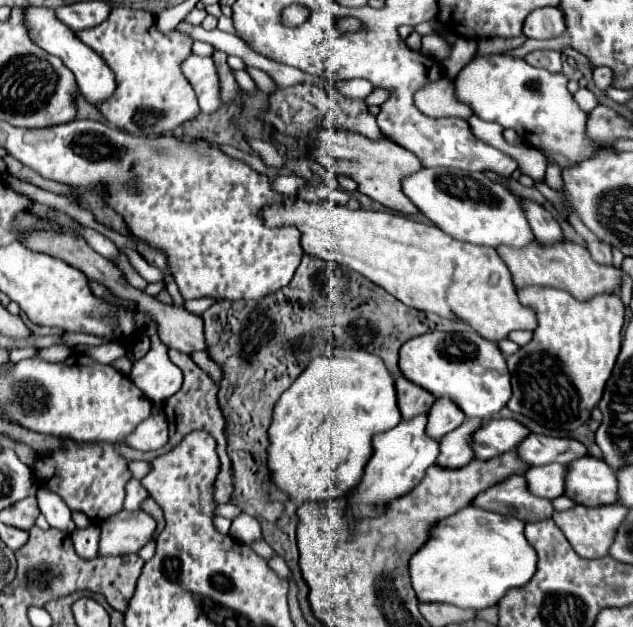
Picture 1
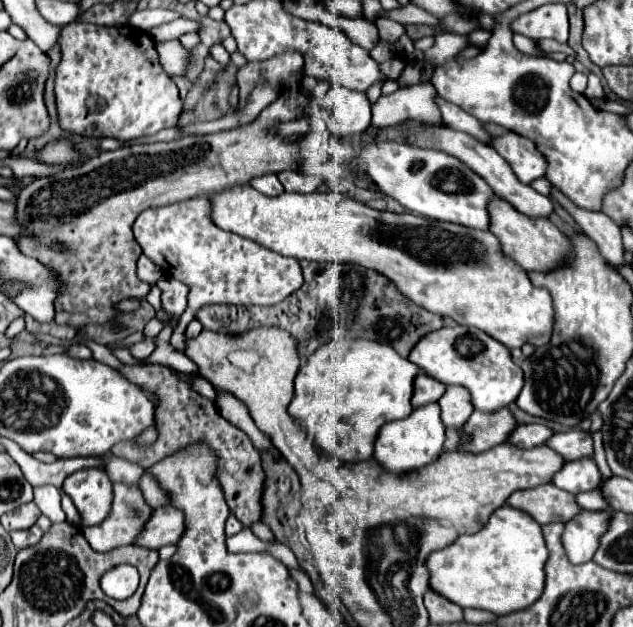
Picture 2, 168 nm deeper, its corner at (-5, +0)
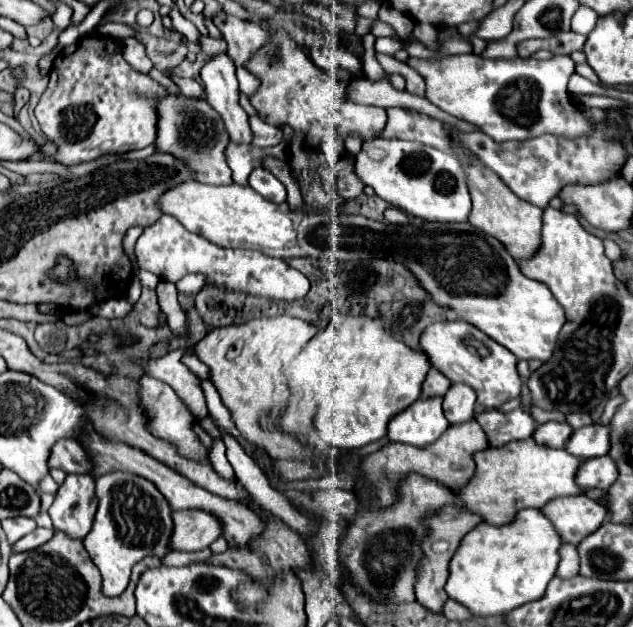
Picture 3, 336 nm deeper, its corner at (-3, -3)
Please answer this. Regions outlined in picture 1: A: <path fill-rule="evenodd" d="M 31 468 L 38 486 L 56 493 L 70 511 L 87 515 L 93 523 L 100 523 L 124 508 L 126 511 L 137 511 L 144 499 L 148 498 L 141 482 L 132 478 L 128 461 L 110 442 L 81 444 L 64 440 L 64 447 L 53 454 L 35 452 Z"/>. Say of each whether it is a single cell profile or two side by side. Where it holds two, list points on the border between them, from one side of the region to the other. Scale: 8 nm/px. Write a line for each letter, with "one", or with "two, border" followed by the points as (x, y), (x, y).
A: two, border (131, 477), (124, 485), (124, 507)

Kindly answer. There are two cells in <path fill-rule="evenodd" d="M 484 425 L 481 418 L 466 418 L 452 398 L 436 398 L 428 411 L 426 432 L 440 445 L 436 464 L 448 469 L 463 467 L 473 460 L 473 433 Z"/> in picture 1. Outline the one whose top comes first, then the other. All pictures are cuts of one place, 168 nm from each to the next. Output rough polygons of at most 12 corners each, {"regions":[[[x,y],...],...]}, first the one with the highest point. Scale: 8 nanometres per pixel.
{"regions":[[[436,398],[426,432],[439,442],[466,414],[452,398]],[[466,418],[442,437],[436,464],[456,469],[472,461],[481,418]]]}

